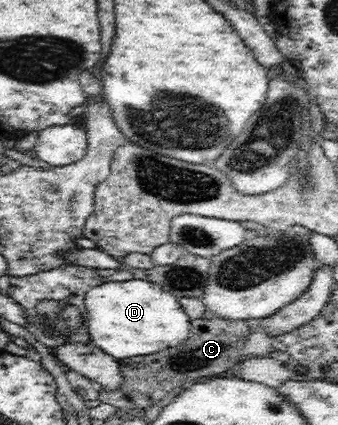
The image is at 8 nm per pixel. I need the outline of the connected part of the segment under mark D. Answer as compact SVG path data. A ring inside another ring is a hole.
M131 279L125 281L105 281L90 288L84 296L87 309L87 326L91 342L103 348L107 354L116 359L155 354L163 348L179 346L190 335L190 318L180 305L178 298L164 286L147 280Z

